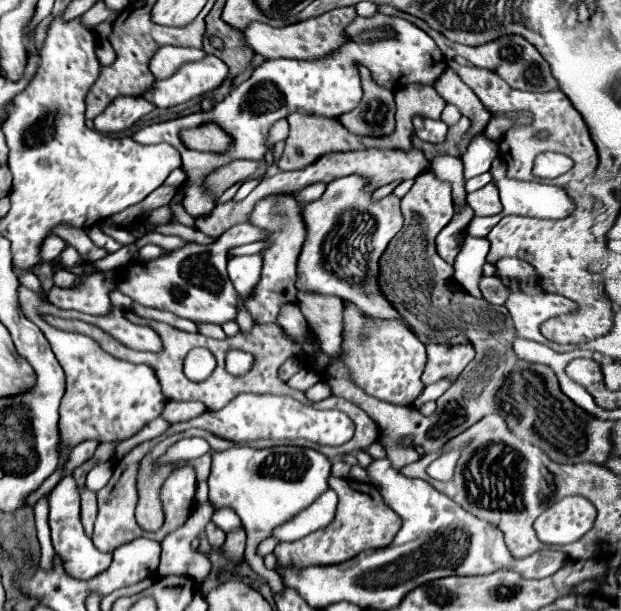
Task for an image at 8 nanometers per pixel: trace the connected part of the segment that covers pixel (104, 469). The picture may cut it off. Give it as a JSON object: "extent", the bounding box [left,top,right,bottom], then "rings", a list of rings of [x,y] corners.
{"extent":[86,461,113,492],"rings":[[[111,461],[96,465],[86,477],[86,487],[98,492],[109,481],[112,476],[113,464]]]}

